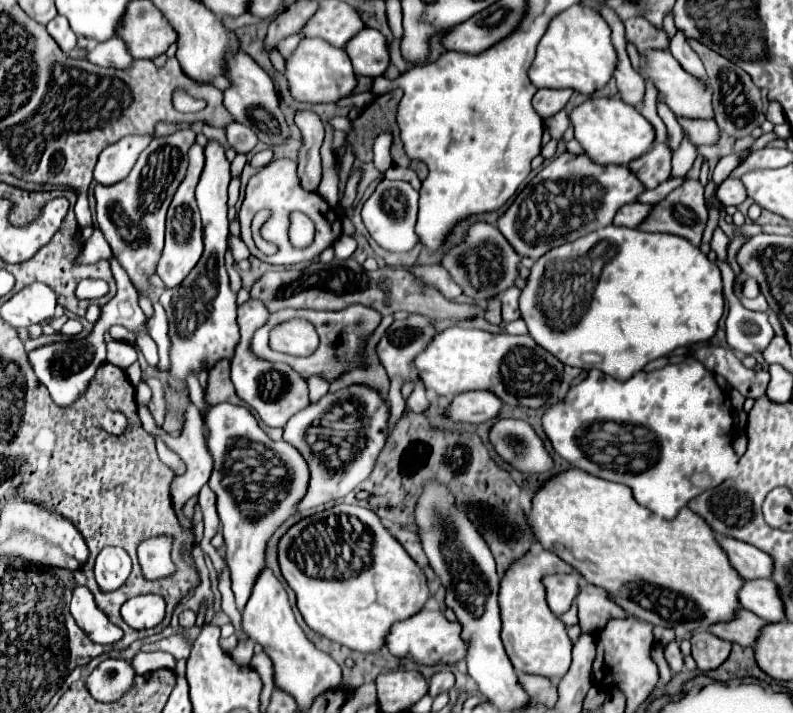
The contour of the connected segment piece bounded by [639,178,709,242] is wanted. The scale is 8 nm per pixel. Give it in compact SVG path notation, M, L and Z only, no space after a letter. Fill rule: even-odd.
M685 178L683 186L673 190L663 202L655 204L651 218L639 226L645 232L669 232L691 242L701 242L709 210L703 200L699 180Z

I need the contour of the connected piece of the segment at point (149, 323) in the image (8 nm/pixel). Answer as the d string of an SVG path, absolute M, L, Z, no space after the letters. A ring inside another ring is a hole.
M155 302L153 308L153 316L149 316L145 320L145 328L149 332L149 336L155 340L155 344L159 346L159 358L161 362L158 369L167 372L167 362L169 362L169 336L167 336L167 316L165 310L159 302Z

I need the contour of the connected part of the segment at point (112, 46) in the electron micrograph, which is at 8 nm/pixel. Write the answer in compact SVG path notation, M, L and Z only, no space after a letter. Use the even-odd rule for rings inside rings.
M111 38L107 42L99 42L95 44L89 52L87 52L87 60L97 64L97 66L105 66L105 68L117 68L117 70L125 70L131 68L131 64L135 62L127 44L121 38Z

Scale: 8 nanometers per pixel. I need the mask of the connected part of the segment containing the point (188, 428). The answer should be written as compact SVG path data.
M191 404L191 406L189 406L189 410L187 410L187 416L185 416L183 434L181 434L179 438L165 436L163 440L165 440L165 444L167 444L173 452L177 452L177 456L179 456L179 458L185 462L185 466L187 466L187 472L185 472L183 476L177 476L177 478L175 478L175 482L171 484L171 498L173 498L173 500L171 500L171 504L173 504L173 508L175 508L175 514L177 514L177 518L179 518L181 528L183 528L185 532L189 532L189 530L193 528L193 524L191 524L191 520L185 516L183 506L185 506L185 502L187 502L189 498L193 498L193 496L197 496L197 494L199 494L199 490L207 484L207 480L209 480L209 476L211 476L211 470L213 470L213 458L211 458L211 454L209 454L209 450L207 450L207 446L205 446L205 436L203 436L203 418L201 418L199 410Z

